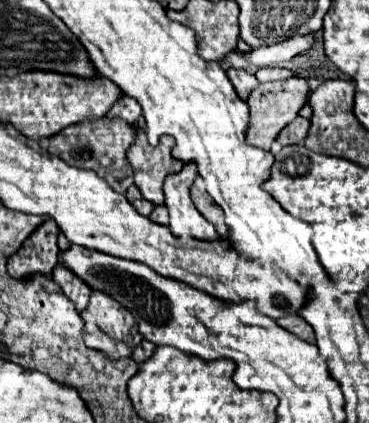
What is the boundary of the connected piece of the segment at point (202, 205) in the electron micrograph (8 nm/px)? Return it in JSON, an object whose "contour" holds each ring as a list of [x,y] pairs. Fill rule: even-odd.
{"contour":[[[198,177],[198,179],[194,181],[190,193],[192,193],[192,201],[194,201],[196,209],[198,209],[210,223],[214,223],[214,227],[216,227],[216,231],[218,231],[218,235],[220,235],[222,239],[228,239],[228,227],[226,227],[226,223],[224,223],[224,219],[222,219],[222,211],[220,211],[220,207],[210,199],[210,195],[206,193],[206,185],[204,185],[204,179],[202,179],[202,177]]]}

